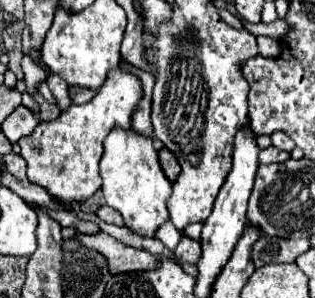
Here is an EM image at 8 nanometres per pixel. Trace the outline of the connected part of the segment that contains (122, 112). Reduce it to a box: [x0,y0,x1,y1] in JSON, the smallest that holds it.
[18,66,142,208]

